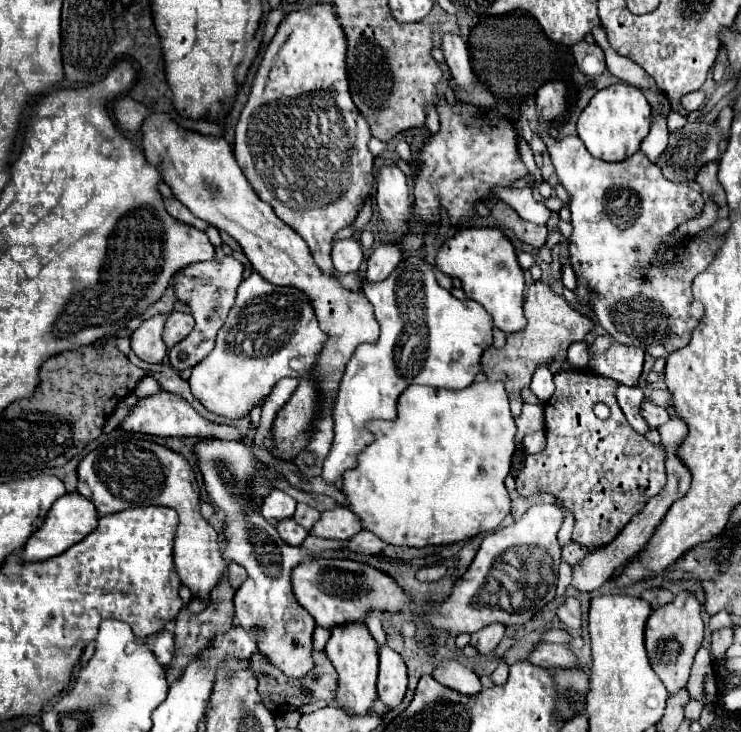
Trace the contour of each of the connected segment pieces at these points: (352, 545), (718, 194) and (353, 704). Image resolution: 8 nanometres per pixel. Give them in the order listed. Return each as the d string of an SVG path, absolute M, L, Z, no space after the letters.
M361 530L359 534L355 534L355 536L349 540L347 550L361 552L361 554L379 554L385 546L387 546L387 542L383 542L381 538L373 538L369 530Z
M711 162L707 166L703 166L703 170L697 174L697 184L701 186L703 192L707 192L713 202L717 206L725 206L725 192L723 192L723 186L719 184L717 180L717 162Z
M355 622L355 626L337 626L331 630L331 638L325 646L325 654L333 662L339 688L337 688L337 706L349 716L365 716L369 714L373 702L377 700L377 644L371 638L367 626Z

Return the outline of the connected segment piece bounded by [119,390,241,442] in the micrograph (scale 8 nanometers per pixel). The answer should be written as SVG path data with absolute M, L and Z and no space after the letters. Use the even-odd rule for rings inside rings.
M161 390L157 394L139 398L135 402L135 406L129 410L127 418L119 424L119 428L127 430L127 432L141 432L141 434L163 436L163 438L169 438L169 436L177 436L177 438L217 438L217 440L241 442L241 432L237 428L205 420L203 416L199 416L195 412L197 410L187 400L183 400L181 396L171 394L167 390Z

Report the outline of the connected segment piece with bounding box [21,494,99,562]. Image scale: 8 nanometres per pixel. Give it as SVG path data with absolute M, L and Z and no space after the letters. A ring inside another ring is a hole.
M65 494L51 506L47 522L41 526L41 530L37 530L25 544L27 548L23 548L23 556L21 556L23 562L43 562L63 554L67 548L75 546L87 534L91 534L93 528L97 528L97 518L99 518L97 510L87 498L83 498L81 494Z

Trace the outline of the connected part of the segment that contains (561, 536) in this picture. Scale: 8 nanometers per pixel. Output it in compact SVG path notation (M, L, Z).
M564 506L561 507L564 511L564 520L558 532L558 542L559 544L561 544L561 546L563 546L563 544L567 544L567 542L572 539L575 520L572 513L567 508L565 508Z

